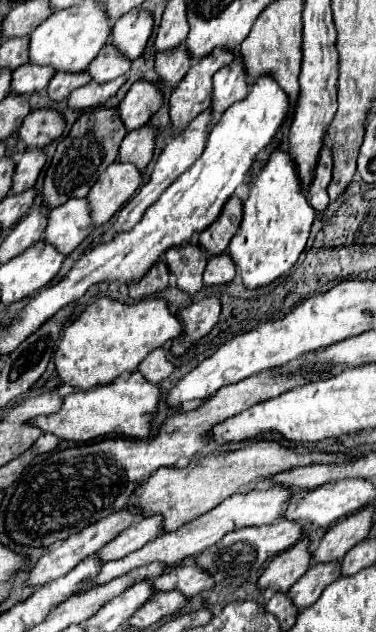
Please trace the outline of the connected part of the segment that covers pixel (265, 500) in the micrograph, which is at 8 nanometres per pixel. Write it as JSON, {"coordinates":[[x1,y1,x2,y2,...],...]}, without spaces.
{"coordinates":[[265,485,261,489,243,493,243,495,231,495,231,499,225,499,221,505,217,505,215,509,211,509,207,515,201,515,199,519,175,529,175,531,167,531,163,535,159,535,159,539,153,539,151,543,145,543,141,549,133,551,131,555,125,555,123,559,117,561,107,561,103,565,103,571,99,571,99,575,95,577,95,585,107,583,115,577,125,575,127,571,139,567,139,565,147,565,153,561,161,561,167,563,169,567,173,567,175,563,179,563,185,557,197,555,199,551,205,551,207,547,215,545,217,541,221,541,227,533,235,531,235,529,243,529,243,527,251,527,251,525,263,525,263,523,273,523,277,519,283,517,283,511,287,507,287,499,291,499,293,491,289,487,283,485]]}

